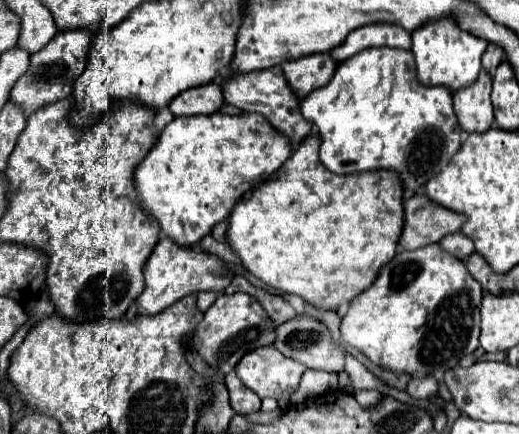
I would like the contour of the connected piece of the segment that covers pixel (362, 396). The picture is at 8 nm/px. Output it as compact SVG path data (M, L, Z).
M359 390L359 392L353 392L355 400L361 404L361 406L375 406L377 400L381 400L383 396L375 390Z

